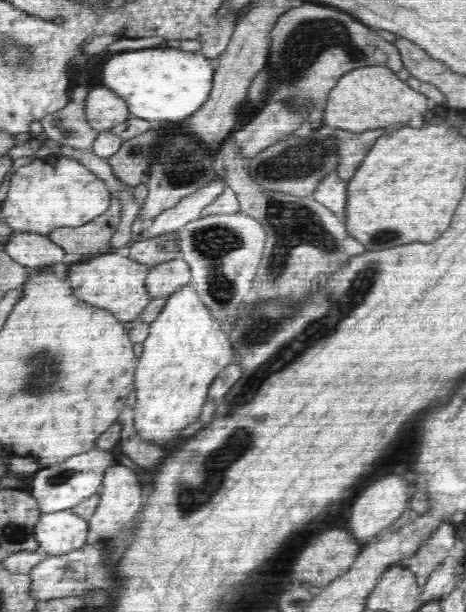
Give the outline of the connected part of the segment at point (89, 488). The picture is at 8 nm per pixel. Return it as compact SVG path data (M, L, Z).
M99 448L90 449L88 452L69 458L70 460L41 468L33 474L32 484L30 484L32 490L29 493L38 501L43 514L71 509L85 498L98 493L106 469L117 462L116 457L112 456L110 451L103 451Z

